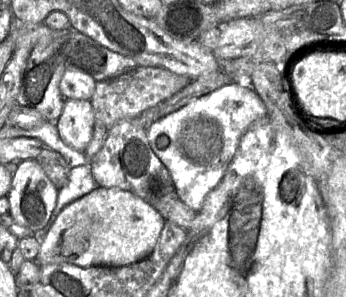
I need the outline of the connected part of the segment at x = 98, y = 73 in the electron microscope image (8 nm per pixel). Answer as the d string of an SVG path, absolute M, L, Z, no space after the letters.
M72 27L56 31L53 36L41 37L31 52L22 74L17 103L37 111L49 122L57 122L66 100L59 85L69 66L89 74L95 81L103 81L118 77L138 65L133 59L105 48Z

